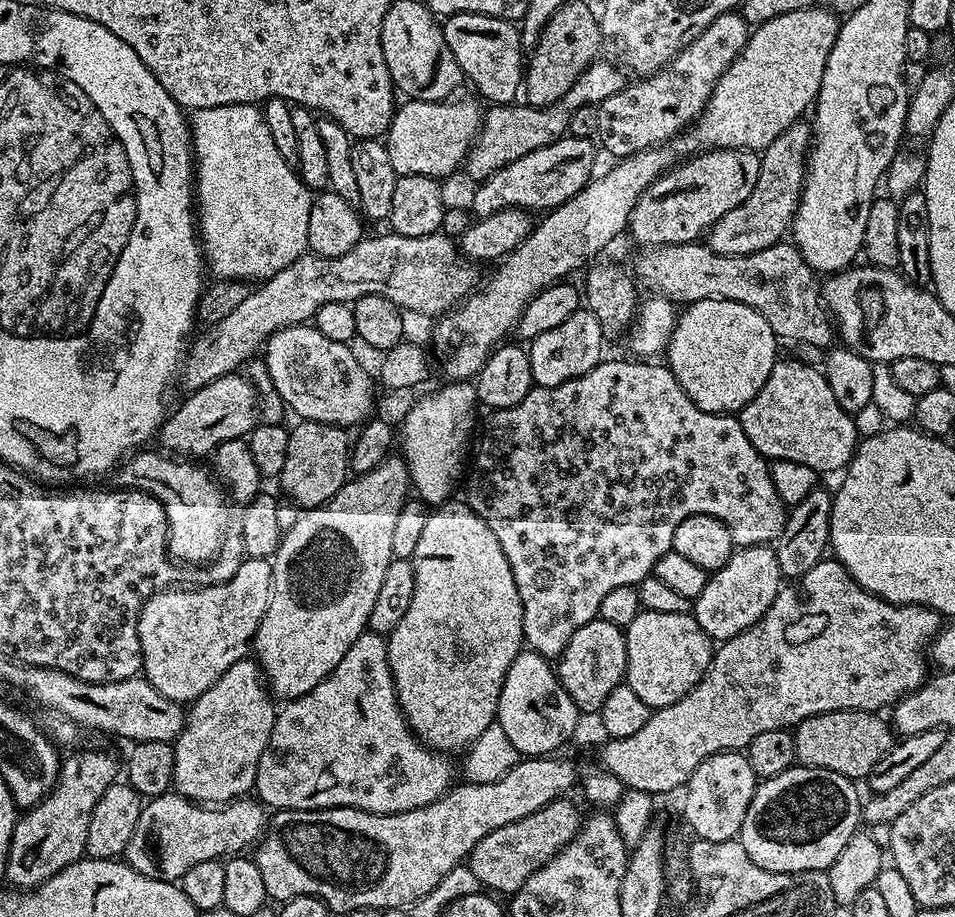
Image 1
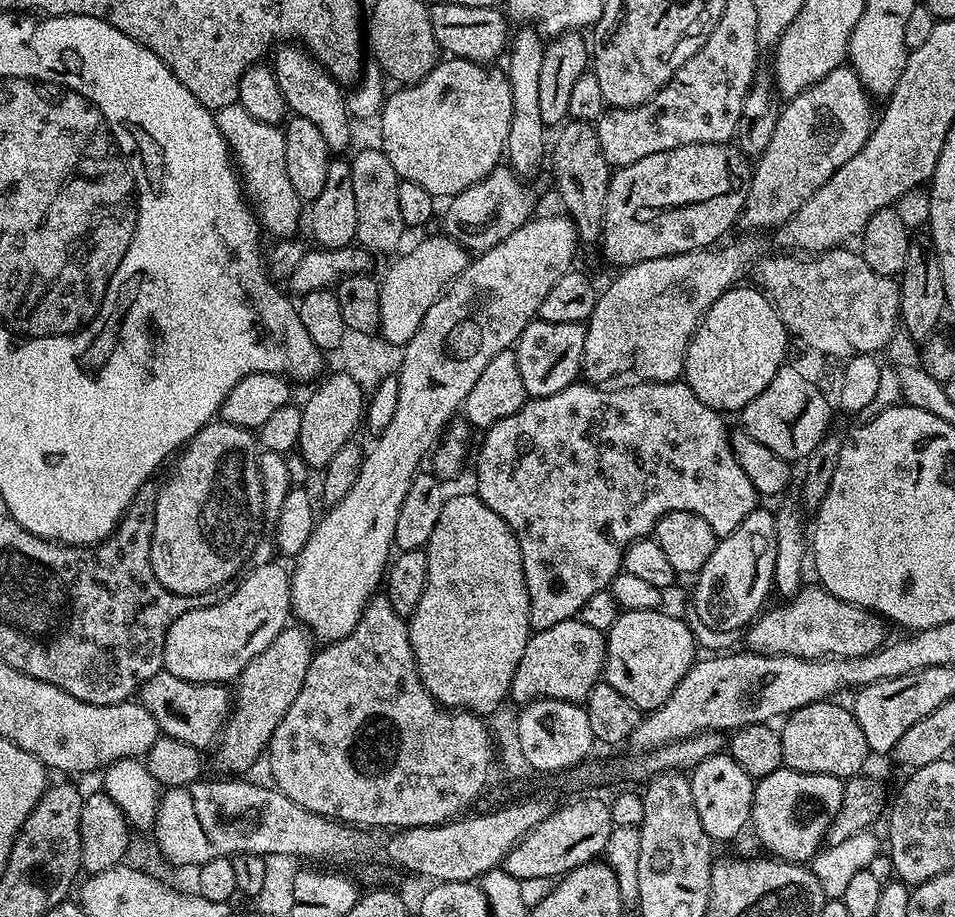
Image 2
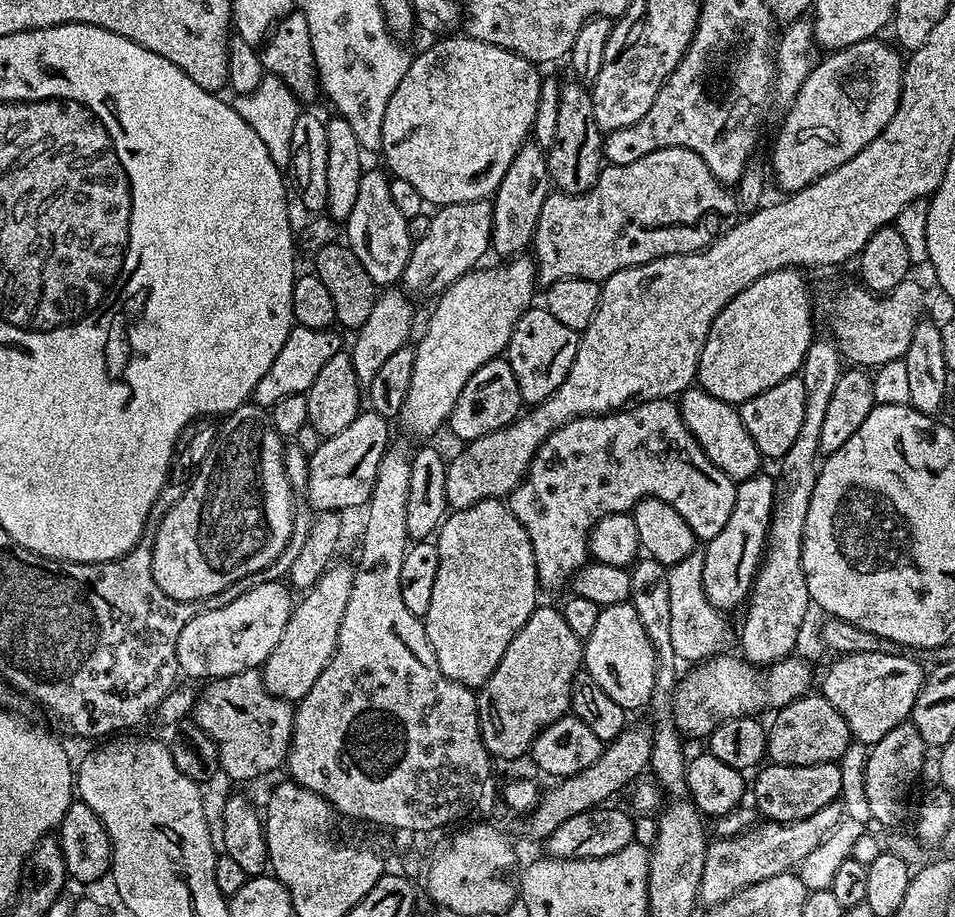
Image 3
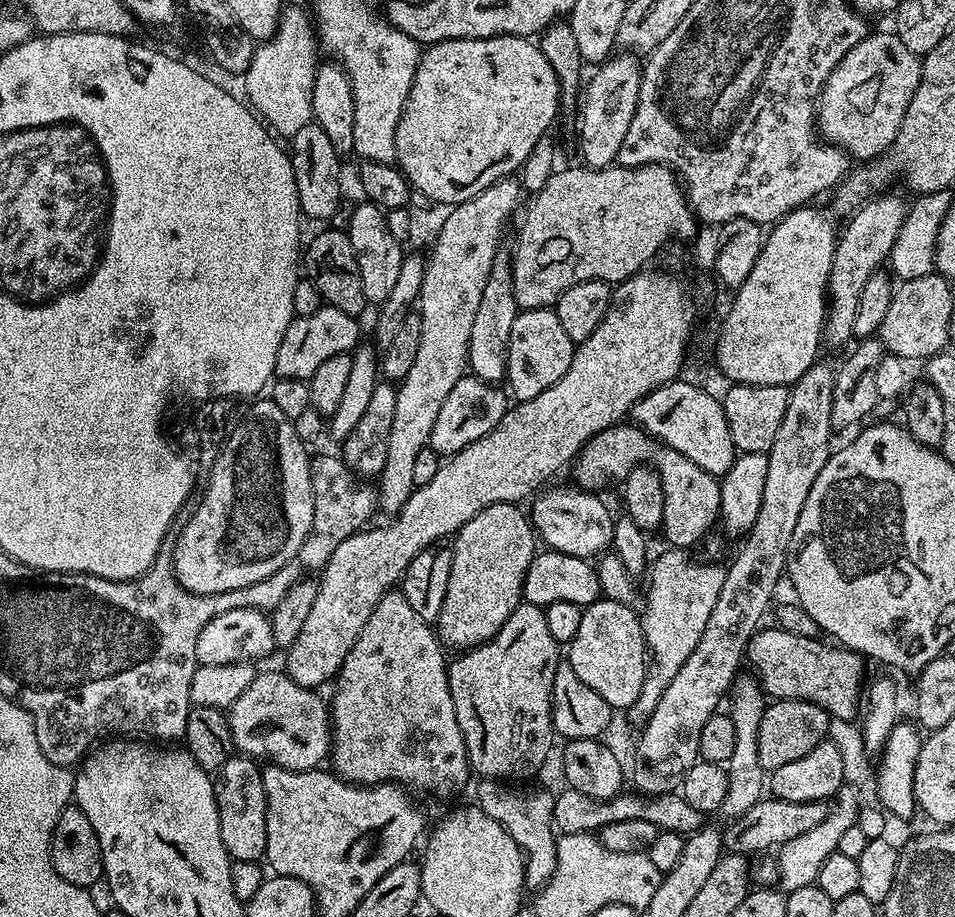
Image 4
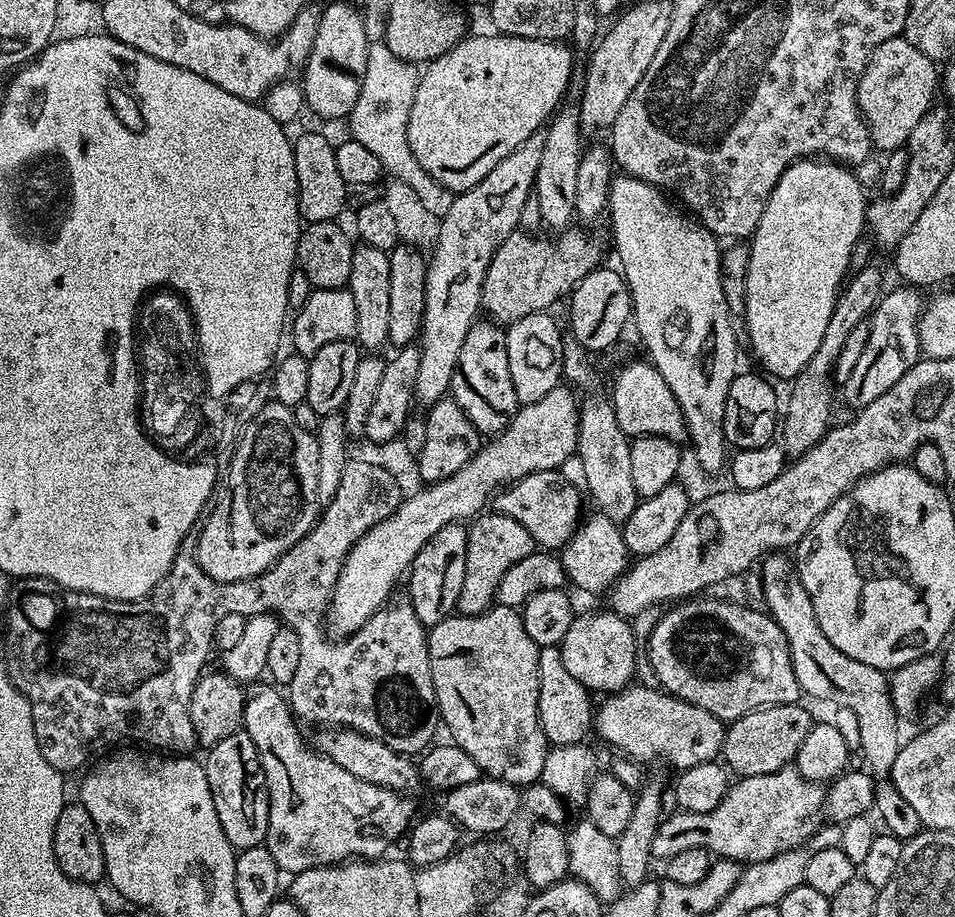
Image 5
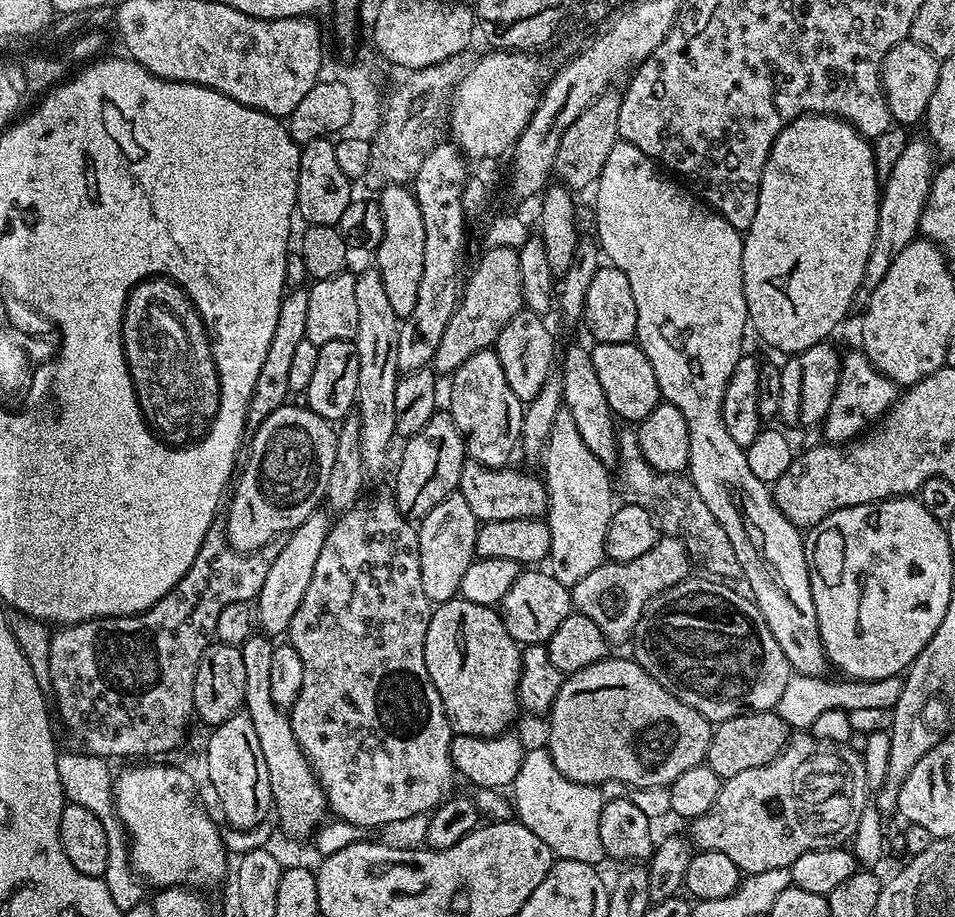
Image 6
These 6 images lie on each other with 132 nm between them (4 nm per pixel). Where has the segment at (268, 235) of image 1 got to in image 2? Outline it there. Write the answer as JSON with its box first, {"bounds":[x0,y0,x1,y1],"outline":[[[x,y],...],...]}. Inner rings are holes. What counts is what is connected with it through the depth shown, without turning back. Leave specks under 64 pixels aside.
{"bounds":[219,102,302,237],"outline":[[[239,102],[219,109],[220,132],[226,138],[229,153],[234,157],[235,167],[242,181],[243,191],[250,201],[261,229],[273,232],[273,237],[295,237],[296,223],[300,220],[302,202],[294,194],[290,174],[286,174],[286,146],[284,133],[277,125],[258,122],[242,110]]]}

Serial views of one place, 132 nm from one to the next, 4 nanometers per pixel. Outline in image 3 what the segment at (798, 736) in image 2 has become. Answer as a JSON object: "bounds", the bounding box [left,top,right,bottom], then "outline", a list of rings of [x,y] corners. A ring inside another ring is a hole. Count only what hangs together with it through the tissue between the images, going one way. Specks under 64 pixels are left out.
{"bounds":[767,694,853,766],"outline":[[[809,694],[791,700],[775,713],[772,725],[767,725],[768,755],[773,764],[786,766],[818,766],[835,764],[846,754],[848,745],[853,743],[852,732],[846,726],[846,718],[830,706],[830,702],[819,694]]]}

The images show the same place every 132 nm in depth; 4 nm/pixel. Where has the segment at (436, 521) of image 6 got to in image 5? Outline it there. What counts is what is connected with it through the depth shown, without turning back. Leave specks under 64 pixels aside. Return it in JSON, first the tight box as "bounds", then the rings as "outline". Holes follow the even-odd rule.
{"bounds":[406,523,468,628],"outline":[[[463,523],[442,526],[414,558],[406,573],[408,589],[406,595],[412,601],[414,614],[424,623],[425,628],[433,628],[438,622],[456,612],[458,594],[462,594],[462,582],[466,579],[466,542],[468,528]]]}

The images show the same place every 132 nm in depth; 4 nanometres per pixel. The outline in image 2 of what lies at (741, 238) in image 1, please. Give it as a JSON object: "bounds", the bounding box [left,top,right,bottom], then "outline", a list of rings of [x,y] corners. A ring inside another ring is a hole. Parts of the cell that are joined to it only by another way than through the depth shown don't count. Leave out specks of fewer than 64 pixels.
{"bounds":[742,66,874,231],"outline":[[[850,66],[830,70],[822,82],[791,97],[780,108],[770,146],[755,161],[742,224],[754,231],[775,230],[788,223],[797,210],[868,141],[874,112],[864,84]]]}

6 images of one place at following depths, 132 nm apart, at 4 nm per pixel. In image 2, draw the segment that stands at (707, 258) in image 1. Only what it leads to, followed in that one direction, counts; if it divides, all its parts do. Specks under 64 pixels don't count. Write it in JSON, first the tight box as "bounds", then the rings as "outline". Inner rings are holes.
{"bounds":[754,246,900,356],"outline":[[[841,246],[815,254],[765,255],[754,268],[755,287],[776,307],[789,337],[797,336],[824,356],[880,354],[900,324],[899,283],[870,270],[859,251],[850,249]]]}

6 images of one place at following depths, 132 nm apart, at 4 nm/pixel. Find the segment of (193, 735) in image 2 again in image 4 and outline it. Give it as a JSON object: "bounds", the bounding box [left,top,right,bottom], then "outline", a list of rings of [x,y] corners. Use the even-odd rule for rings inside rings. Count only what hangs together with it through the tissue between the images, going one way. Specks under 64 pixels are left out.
{"bounds":[227,671,332,772],"outline":[[[257,671],[255,678],[238,694],[238,698],[227,709],[228,729],[232,735],[232,747],[239,755],[251,756],[257,762],[267,762],[278,768],[288,768],[292,772],[310,772],[325,763],[330,752],[332,734],[330,731],[330,710],[319,691],[298,686],[288,677],[287,671]]]}

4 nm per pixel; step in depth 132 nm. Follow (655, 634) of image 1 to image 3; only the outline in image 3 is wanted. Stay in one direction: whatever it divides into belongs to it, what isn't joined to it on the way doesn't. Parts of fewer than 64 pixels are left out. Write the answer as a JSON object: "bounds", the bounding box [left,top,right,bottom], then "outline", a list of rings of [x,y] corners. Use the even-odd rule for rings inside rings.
{"bounds":[583,603,656,710],"outline":[[[632,603],[605,604],[598,614],[598,622],[588,640],[583,641],[583,671],[592,680],[618,702],[626,710],[640,708],[651,701],[654,694],[654,674],[656,659],[654,646],[650,646],[650,638],[646,638],[646,630],[638,620],[638,614]]]}

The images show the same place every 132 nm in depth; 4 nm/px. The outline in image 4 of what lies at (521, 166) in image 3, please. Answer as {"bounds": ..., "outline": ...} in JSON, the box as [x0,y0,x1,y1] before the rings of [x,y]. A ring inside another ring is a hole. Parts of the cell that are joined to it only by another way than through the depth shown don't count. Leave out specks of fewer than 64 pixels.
{"bounds":[468,250,517,382],"outline":[[[500,250],[497,251],[490,266],[490,278],[486,282],[486,290],[482,290],[482,298],[474,314],[474,326],[470,326],[468,368],[471,375],[489,382],[500,382],[505,379],[508,370],[510,326],[514,326],[517,311],[512,278],[512,257],[507,251]]]}

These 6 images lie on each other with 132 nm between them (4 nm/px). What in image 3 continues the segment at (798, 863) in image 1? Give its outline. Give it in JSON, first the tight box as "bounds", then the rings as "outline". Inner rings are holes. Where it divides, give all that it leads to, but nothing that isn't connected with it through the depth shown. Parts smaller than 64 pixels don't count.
{"bounds":[750,762,842,824],"outline":[[[768,762],[755,773],[755,776],[756,785],[753,788],[751,785],[750,788],[751,795],[752,792],[756,795],[755,811],[765,821],[778,824],[789,824],[814,814],[814,810],[837,799],[842,786],[839,763],[819,764],[818,766],[786,766]]]}

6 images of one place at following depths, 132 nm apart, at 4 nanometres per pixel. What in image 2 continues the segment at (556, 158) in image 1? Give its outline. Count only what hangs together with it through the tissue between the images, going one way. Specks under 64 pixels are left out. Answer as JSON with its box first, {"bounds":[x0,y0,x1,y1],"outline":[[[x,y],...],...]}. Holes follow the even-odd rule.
{"bounds":[442,166,537,254],"outline":[[[497,166],[493,172],[486,174],[486,178],[482,178],[482,182],[474,182],[474,186],[462,190],[447,201],[448,209],[442,212],[443,235],[449,236],[451,240],[457,240],[472,254],[479,254],[498,246],[498,242],[502,242],[502,238],[510,238],[510,234],[514,234],[514,230],[518,230],[518,226],[522,226],[527,220],[533,219],[534,213],[537,211],[537,209],[535,210],[536,196],[524,184],[527,183],[511,168]]]}

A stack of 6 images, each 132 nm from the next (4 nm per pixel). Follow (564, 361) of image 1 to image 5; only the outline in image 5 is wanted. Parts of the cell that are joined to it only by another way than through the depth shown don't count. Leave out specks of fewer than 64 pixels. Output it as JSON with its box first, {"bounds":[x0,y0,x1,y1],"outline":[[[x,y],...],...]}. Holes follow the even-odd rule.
{"bounds":[506,312,564,405],"outline":[[[548,312],[526,314],[518,322],[507,325],[506,358],[510,358],[510,382],[514,382],[514,394],[517,405],[533,404],[550,390],[561,387],[564,371],[562,370],[562,346],[564,336],[556,325],[556,320]]]}

